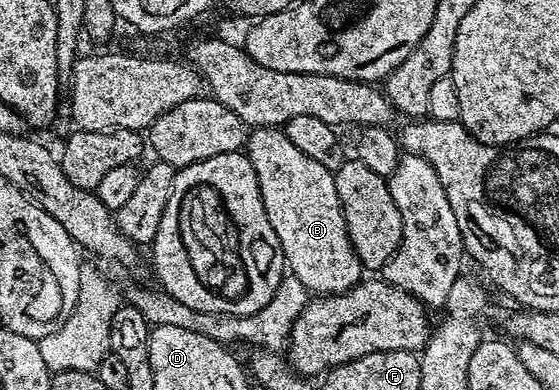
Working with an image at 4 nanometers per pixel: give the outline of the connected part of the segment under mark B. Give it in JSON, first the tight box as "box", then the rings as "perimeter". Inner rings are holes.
{"box":[247,127,363,295],"perimeter":[[[281,127],[254,128],[247,137],[247,155],[251,159],[251,167],[255,167],[255,179],[259,179],[267,219],[271,219],[275,235],[279,235],[288,272],[313,295],[346,293],[358,285],[363,279],[363,266],[359,255],[353,250],[347,223],[343,219],[339,191],[335,191],[334,170],[323,167],[323,163],[315,163],[315,159],[307,159],[307,155],[303,155],[303,151],[299,151],[299,147],[293,146],[291,139],[287,139]]]}

